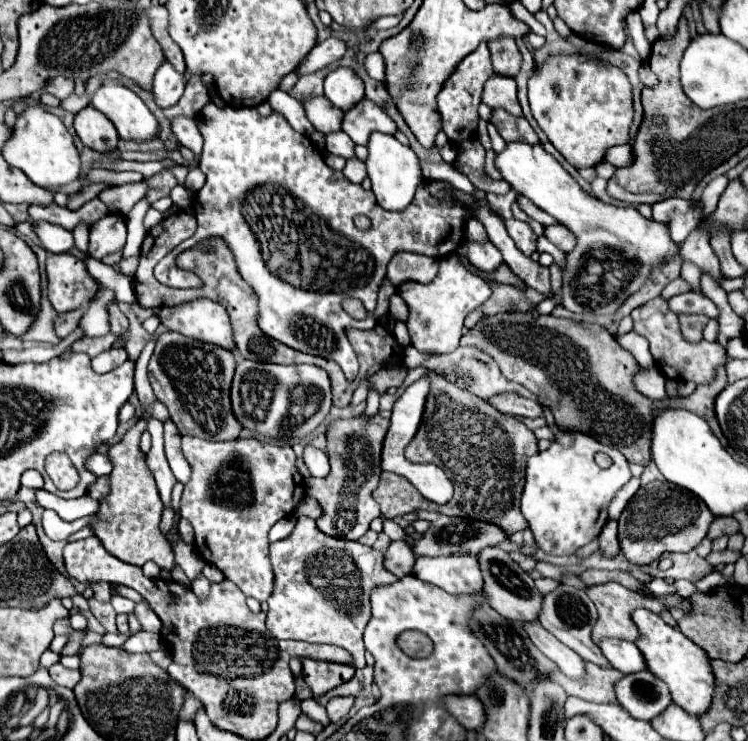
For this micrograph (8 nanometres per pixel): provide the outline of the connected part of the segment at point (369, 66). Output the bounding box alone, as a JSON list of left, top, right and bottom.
[366,54,384,82]

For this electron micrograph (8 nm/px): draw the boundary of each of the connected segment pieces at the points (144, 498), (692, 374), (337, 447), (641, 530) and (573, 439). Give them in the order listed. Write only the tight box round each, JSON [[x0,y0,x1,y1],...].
[[88,418,174,570],[632,296,728,384],[306,414,390,540],[618,482,714,566],[522,430,632,556]]

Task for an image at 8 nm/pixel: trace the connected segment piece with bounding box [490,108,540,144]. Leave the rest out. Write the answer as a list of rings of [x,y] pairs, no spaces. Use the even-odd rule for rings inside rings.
[[[504,108],[492,110],[490,122],[496,126],[496,130],[500,132],[500,136],[506,142],[528,142],[528,144],[538,144],[540,142],[526,118],[522,118],[522,116],[514,118]]]

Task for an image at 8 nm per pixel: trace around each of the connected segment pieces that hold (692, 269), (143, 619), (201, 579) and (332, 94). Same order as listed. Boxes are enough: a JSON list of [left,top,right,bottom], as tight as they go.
[[680,261,702,293],[136,602,162,634],[192,574,210,596],[324,68,364,110]]

